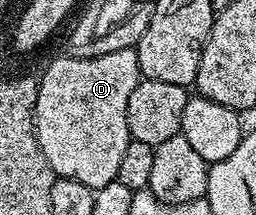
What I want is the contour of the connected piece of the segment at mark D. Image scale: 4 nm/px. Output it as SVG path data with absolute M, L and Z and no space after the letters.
M137 51L110 52L98 58L60 57L39 74L35 115L39 148L47 156L47 164L51 164L56 177L79 180L79 184L87 184L96 192L117 181L119 163L130 140L127 100L131 100L131 92L135 92L142 79Z

